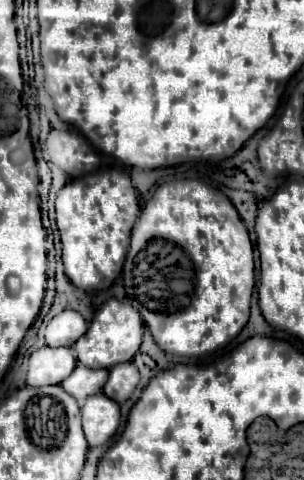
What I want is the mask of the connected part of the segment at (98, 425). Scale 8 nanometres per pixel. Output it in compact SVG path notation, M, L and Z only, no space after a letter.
M98 392L82 406L82 428L90 446L106 444L120 426L120 406Z

